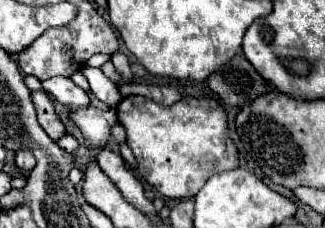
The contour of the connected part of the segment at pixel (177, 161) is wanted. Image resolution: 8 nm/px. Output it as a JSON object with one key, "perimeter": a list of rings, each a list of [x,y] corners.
{"perimeter":[[[128,96],[118,104],[118,122],[126,128],[140,176],[166,198],[194,198],[210,176],[238,168],[236,146],[226,134],[226,112],[212,98],[186,96],[174,106],[160,106],[146,96]]]}

